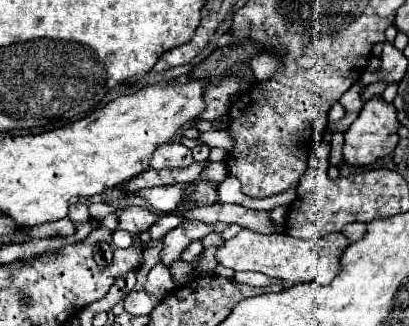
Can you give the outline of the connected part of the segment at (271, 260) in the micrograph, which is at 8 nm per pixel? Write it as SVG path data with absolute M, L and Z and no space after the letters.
M240 230L232 240L226 240L216 250L218 264L232 268L236 272L240 270L254 270L262 272L270 278L284 280L284 282L320 282L328 284L338 274L338 256L348 246L346 236L342 234L330 234L320 240L298 240L288 234L256 234L252 230Z

